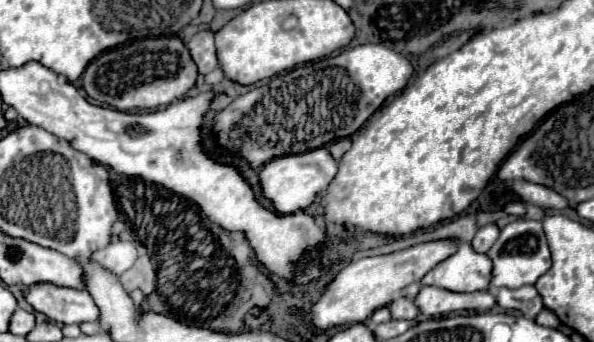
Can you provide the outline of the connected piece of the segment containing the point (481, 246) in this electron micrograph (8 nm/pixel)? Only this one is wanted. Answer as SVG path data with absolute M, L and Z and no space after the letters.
M487 224L487 226L483 226L481 230L477 230L477 234L475 234L475 238L473 238L473 248L477 250L477 252L487 252L489 248L491 248L491 244L495 244L495 240L499 238L499 232L501 232L501 228L497 226L497 224Z

